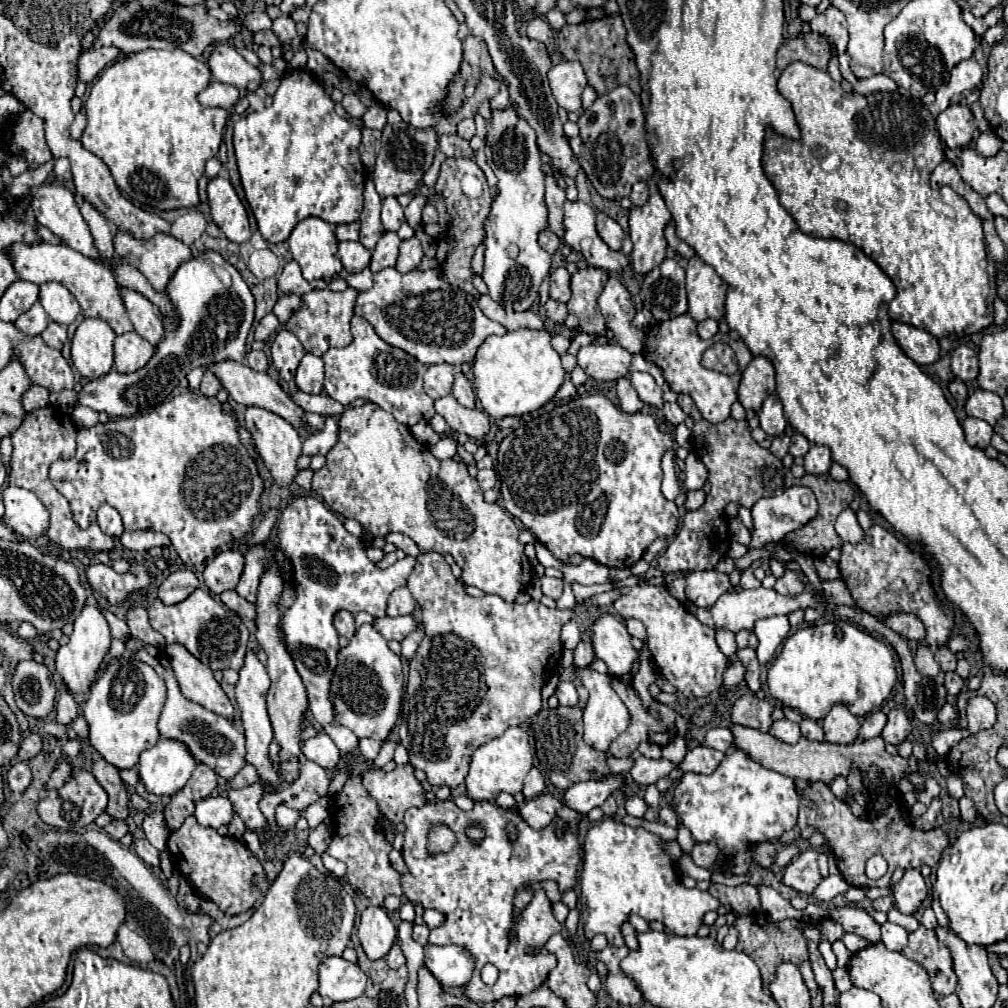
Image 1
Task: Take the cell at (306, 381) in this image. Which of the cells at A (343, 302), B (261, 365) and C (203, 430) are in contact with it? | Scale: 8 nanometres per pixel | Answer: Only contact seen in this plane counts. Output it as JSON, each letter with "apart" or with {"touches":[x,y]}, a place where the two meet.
{"A":{"touches":[314,354]},"B":"apart","C":"apart"}

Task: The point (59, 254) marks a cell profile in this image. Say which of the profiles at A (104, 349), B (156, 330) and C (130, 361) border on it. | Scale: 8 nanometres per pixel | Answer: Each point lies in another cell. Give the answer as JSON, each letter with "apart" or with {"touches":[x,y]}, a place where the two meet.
{"A":{"touches":[104,321]},"B":{"touches":[125,309]},"C":{"touches":[124,333]}}

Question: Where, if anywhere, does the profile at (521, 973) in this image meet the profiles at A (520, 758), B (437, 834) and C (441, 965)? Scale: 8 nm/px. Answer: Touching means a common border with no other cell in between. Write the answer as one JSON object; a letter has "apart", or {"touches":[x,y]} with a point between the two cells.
{"A":{"touches":[484,800]},"B":{"touches":[429,833]},"C":{"touches":[462,947]}}

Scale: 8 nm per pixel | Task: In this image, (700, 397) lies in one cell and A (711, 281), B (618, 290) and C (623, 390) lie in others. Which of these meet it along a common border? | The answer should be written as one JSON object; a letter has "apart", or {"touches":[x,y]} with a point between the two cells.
{"A":{"touches":[691,317]},"B":{"touches":[643,344]},"C":"apart"}

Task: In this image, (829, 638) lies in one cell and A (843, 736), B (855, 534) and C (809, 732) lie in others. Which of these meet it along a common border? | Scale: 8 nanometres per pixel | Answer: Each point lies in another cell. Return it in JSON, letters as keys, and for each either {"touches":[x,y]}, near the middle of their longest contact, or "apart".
{"A":{"touches":[846,707]},"B":"apart","C":{"touches":[813,719]}}

